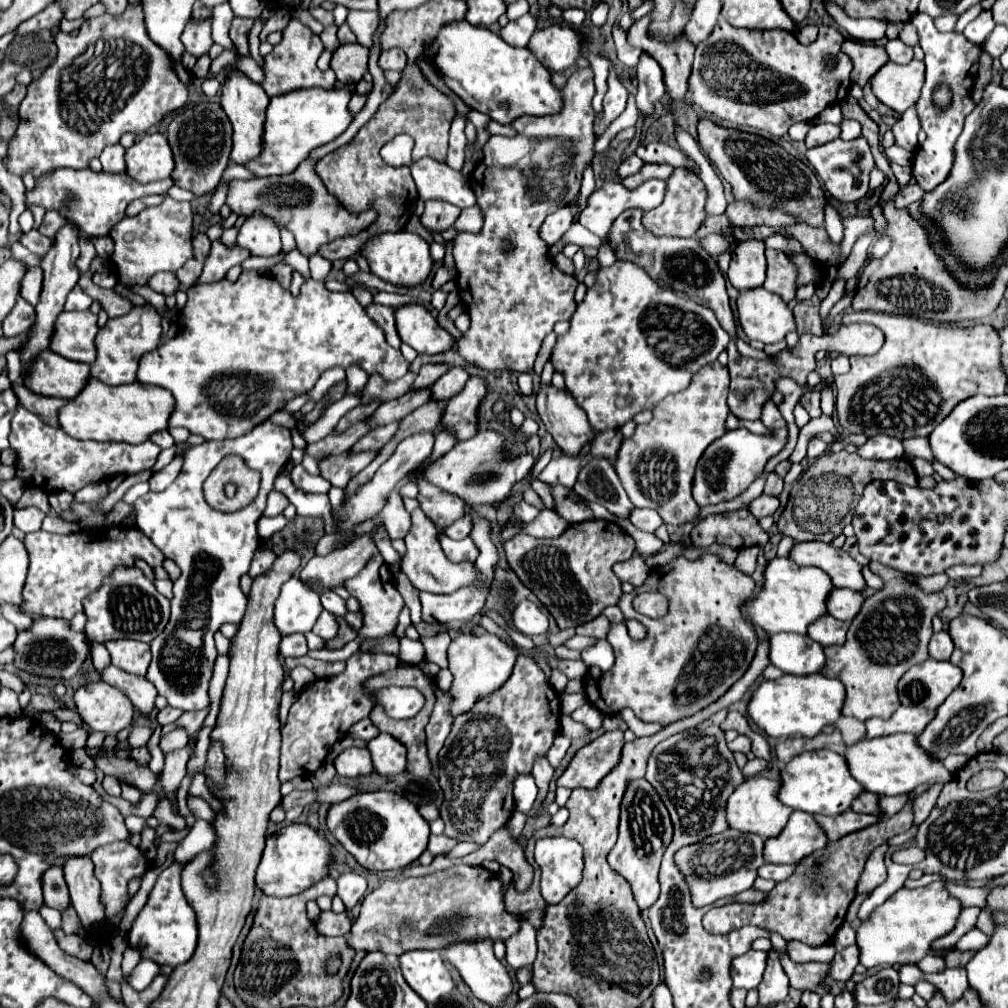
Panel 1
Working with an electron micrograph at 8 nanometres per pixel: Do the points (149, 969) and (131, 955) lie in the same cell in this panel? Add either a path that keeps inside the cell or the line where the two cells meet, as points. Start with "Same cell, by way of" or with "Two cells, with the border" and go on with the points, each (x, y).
Two cells, with the border (127, 980), (130, 976), (130, 973), (134, 970), (134, 967), (136, 967), (136, 965), (140, 962), (141, 958)

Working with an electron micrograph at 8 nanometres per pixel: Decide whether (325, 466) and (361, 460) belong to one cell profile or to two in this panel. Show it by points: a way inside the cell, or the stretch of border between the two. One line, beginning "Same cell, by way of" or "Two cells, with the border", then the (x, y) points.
Same cell, by way of (343, 462)

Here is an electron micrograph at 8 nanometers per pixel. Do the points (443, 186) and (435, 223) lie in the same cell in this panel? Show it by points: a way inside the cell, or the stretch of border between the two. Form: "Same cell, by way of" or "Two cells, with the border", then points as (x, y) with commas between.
Two cells, with the border (425, 202), (431, 200), (445, 201), (446, 203), (455, 205), (457, 208), (460, 208), (461, 210)

